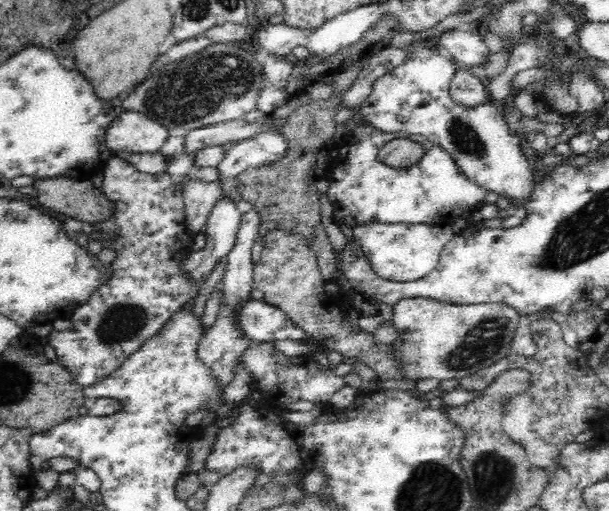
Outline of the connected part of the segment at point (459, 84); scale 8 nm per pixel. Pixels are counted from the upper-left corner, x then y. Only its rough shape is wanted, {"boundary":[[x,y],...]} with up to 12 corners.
{"boundary":[[454,72],[451,98],[467,108],[489,100],[483,79]]}

